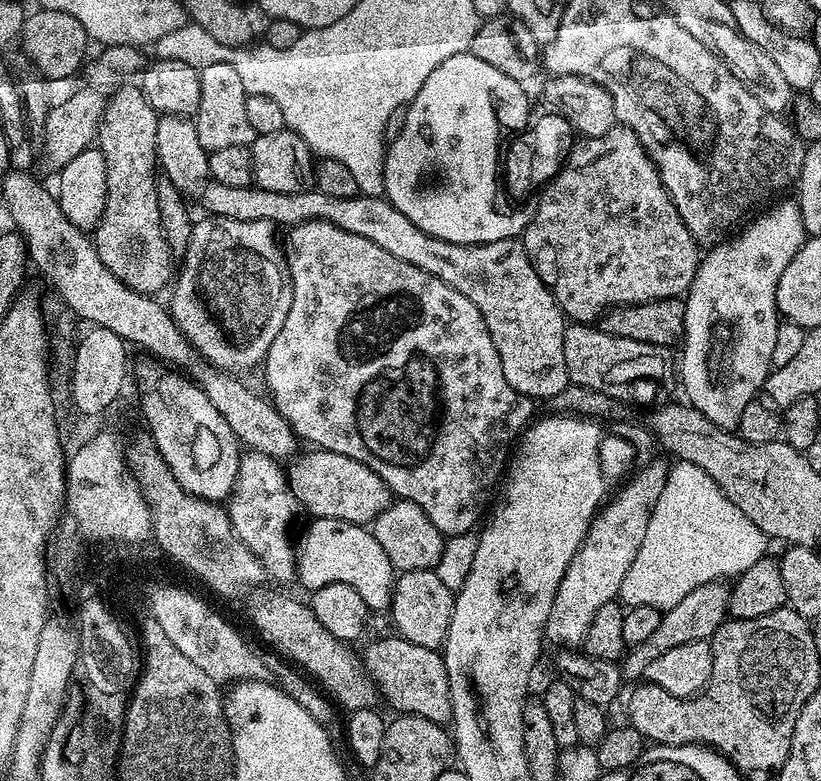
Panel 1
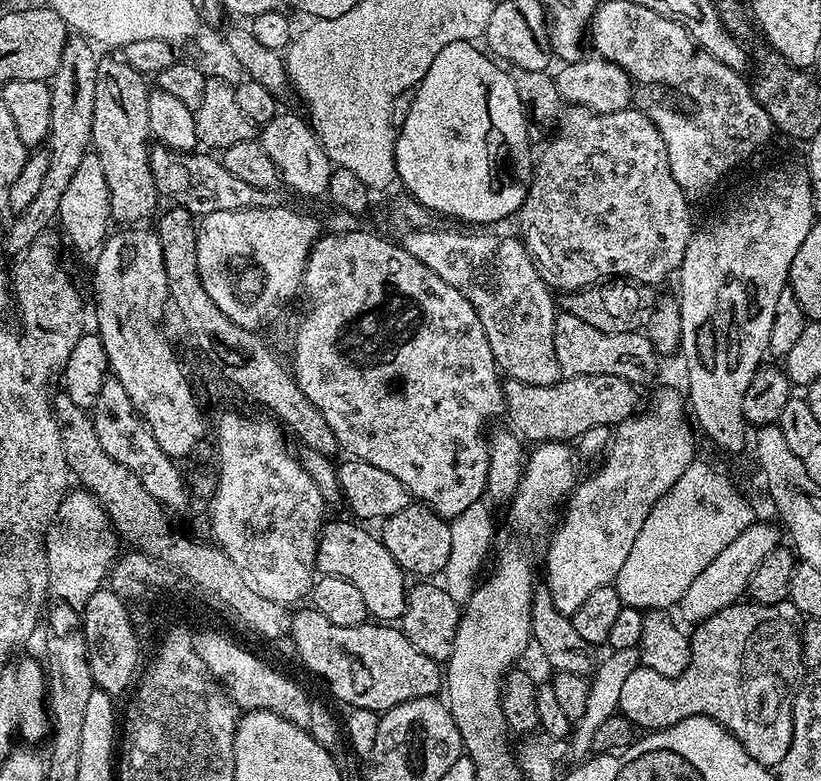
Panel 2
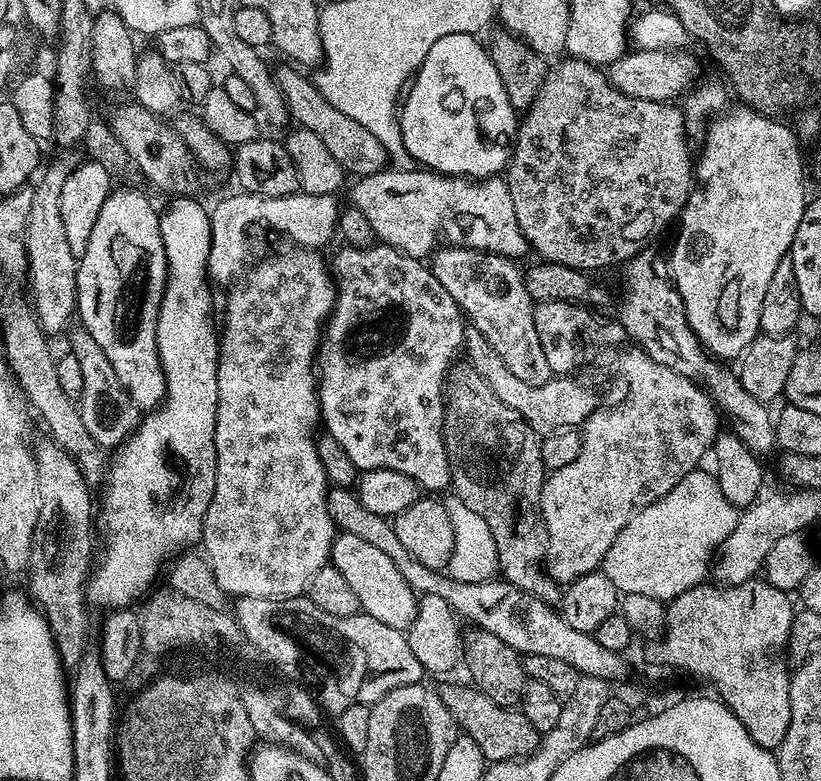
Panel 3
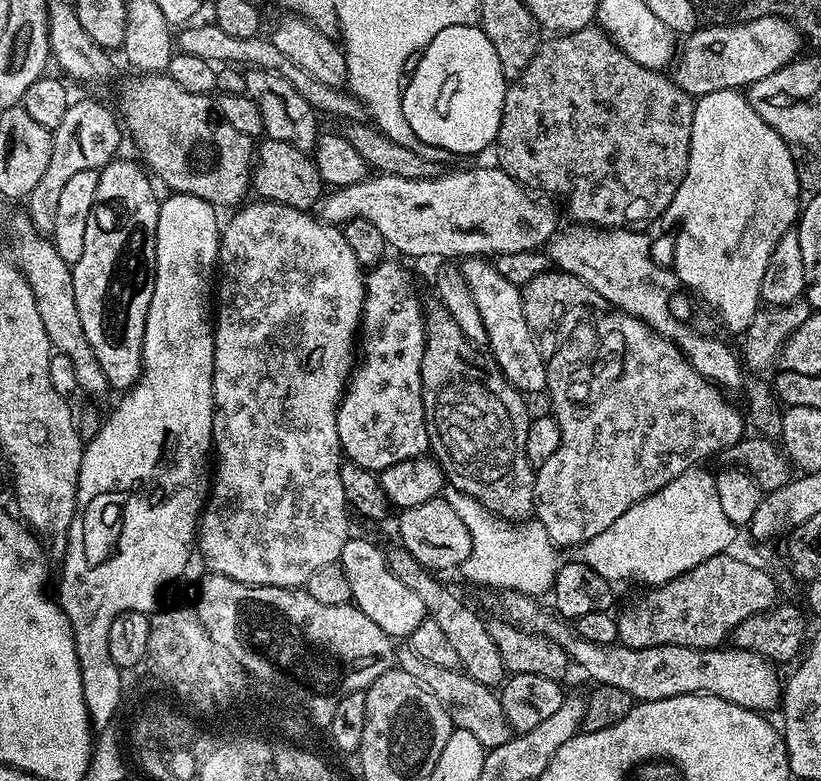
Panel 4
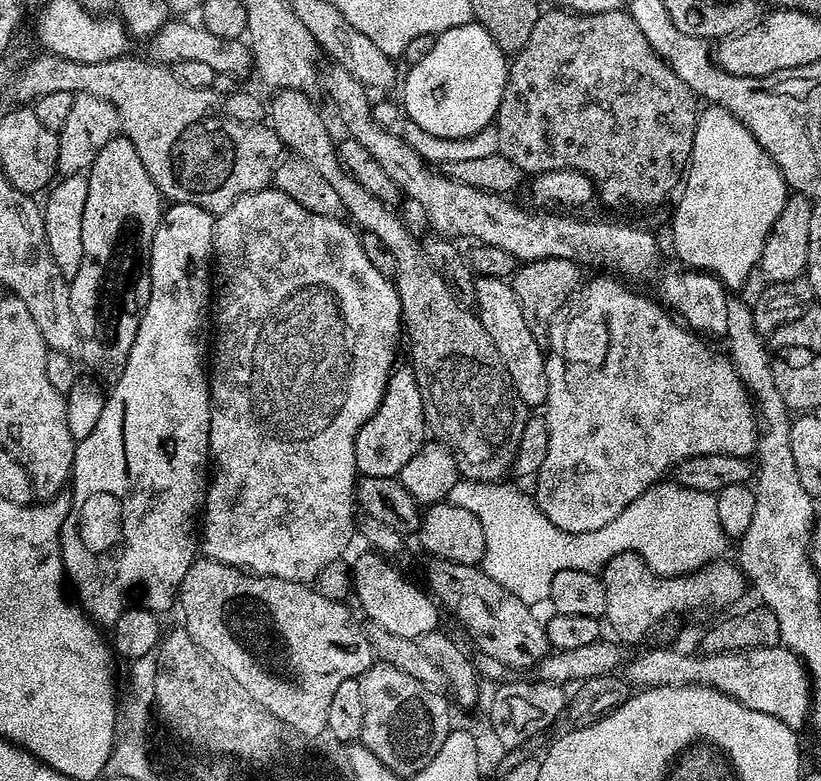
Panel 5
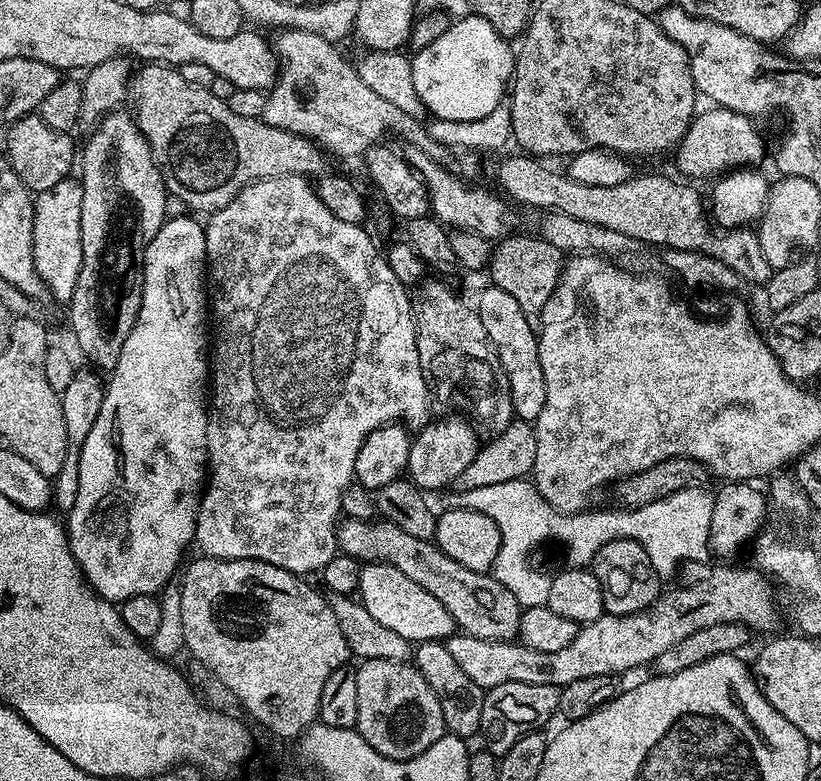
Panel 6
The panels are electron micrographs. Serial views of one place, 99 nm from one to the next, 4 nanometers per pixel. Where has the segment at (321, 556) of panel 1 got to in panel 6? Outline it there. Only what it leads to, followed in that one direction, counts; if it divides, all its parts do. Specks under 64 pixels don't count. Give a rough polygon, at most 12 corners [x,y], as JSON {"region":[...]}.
{"region":[[389,564],[361,567],[358,599],[413,642],[457,631],[434,594]]}

